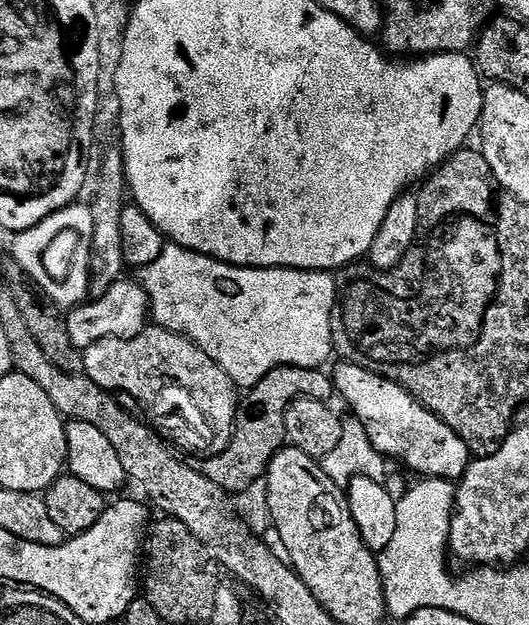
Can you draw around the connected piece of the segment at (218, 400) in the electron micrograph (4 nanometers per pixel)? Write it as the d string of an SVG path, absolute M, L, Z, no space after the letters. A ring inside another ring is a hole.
M151 326L137 338L101 338L101 342L93 342L93 346L83 349L83 372L106 392L128 392L133 399L139 400L152 423L172 420L180 433L194 437L200 447L215 447L218 452L223 452L231 441L231 434L235 430L235 415L239 413L241 399L237 385L217 362L213 362L213 358L209 358L209 354L205 354L205 350L201 350L192 340L179 335L178 332Z

